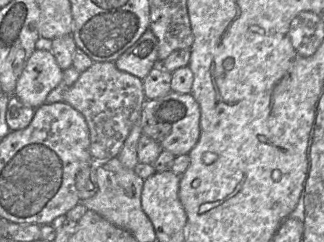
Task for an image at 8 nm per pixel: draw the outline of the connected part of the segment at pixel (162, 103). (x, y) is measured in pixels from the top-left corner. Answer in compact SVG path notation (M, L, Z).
M171 90L170 92L168 92L164 96L161 96L161 97L156 98L156 99L151 99L151 100L145 101L145 104L143 106L143 110L141 112L141 125L142 125L142 134L149 136L150 138L157 141L163 150L170 151L174 156L188 154L191 151L191 149L195 146L195 144L197 143L197 141L200 137L200 107L191 93L181 94L181 93L177 93L177 92L174 92Z

